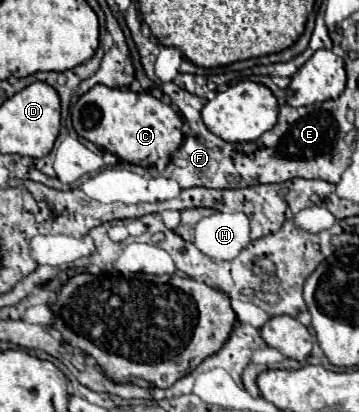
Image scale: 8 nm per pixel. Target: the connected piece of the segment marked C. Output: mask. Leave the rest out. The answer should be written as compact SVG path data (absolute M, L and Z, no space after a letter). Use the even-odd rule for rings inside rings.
M95 85L75 103L73 111L75 131L93 141L103 151L115 153L121 161L135 163L141 167L151 167L161 157L169 157L183 143L183 119L165 101L153 97L151 93L133 93L131 89L113 89L107 85Z

